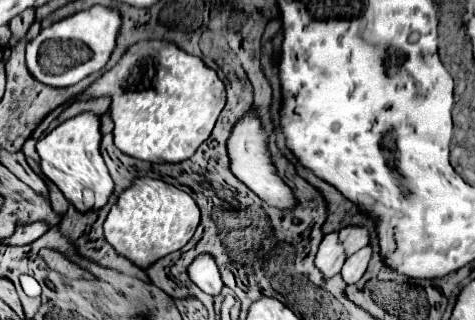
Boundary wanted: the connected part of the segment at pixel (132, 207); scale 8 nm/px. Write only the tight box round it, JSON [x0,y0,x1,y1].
[103,178,201,268]

